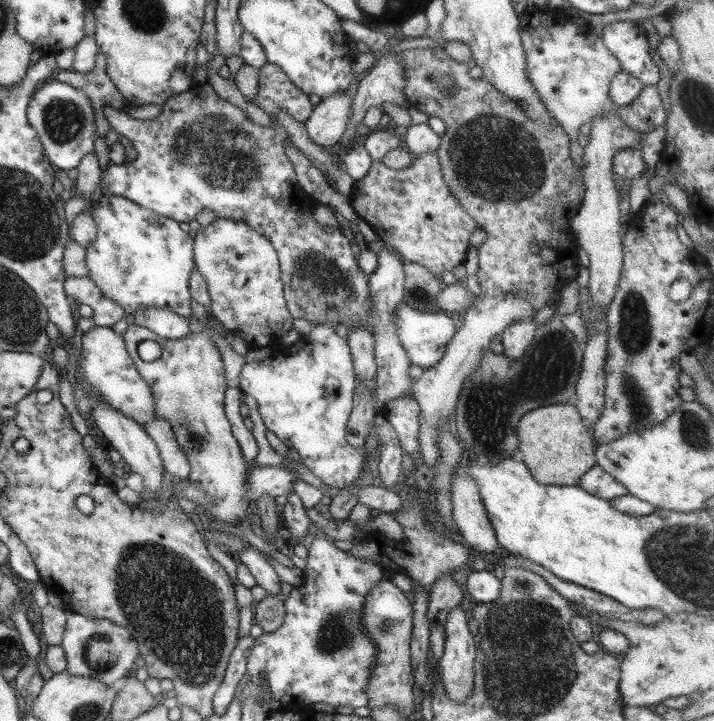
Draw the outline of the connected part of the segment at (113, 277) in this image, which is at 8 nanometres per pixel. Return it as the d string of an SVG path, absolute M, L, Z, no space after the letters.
M102 195L100 200L93 204L93 208L91 216L98 226L98 234L86 249L86 266L89 279L100 288L100 292L120 304L126 314L134 314L140 308L166 308L189 319L192 316L190 274L195 264L195 239L190 237L190 232L182 230L178 221L147 210L124 196Z

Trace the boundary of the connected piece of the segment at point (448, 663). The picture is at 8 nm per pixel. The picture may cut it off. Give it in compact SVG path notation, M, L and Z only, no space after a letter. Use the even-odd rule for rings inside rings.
M461 605L450 611L444 627L445 649L442 658L437 661L440 680L450 699L466 701L475 686L474 659L477 650L475 636L468 629L468 620Z

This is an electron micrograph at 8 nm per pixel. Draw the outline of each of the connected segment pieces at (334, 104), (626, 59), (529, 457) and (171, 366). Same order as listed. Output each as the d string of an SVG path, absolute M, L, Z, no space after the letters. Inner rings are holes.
M344 92L323 98L313 107L305 127L314 144L335 149L350 122L350 104L352 98Z
M646 19L608 23L602 41L620 62L622 71L638 78L644 86L656 85L660 70L651 58L644 22Z
M554 404L532 410L520 420L517 430L517 436L520 438L520 452L524 454L524 464L528 466L532 477L539 484L576 486L580 483L580 478L596 466L596 441L574 405Z
M133 324L128 326L124 341L136 369L154 393L157 418L172 426L178 447L190 461L189 480L212 498L210 512L205 511L210 520L233 525L247 523L247 520L239 522L238 518L242 518L248 508L244 501L244 483L250 471L225 416L228 380L222 354L212 337L202 330L199 333L188 332L178 340L166 340L146 327ZM144 340L155 340L162 346L161 356L152 363L146 363L138 356L138 344Z

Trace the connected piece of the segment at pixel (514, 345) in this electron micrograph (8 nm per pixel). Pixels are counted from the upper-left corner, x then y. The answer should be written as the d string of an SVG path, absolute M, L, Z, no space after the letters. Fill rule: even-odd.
M520 319L503 332L504 353L510 360L520 360L535 337L537 324L534 319Z

